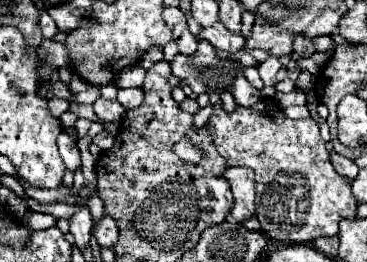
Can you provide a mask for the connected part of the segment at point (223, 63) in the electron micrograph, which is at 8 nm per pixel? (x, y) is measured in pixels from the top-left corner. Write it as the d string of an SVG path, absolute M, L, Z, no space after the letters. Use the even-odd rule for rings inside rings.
M200 41L198 43L196 55L182 55L182 53L178 53L170 61L170 67L172 67L172 73L178 79L186 81L186 85L190 85L196 95L200 95L200 93L218 93L220 95L224 91L230 91L230 93L234 93L234 101L240 107L250 107L250 105L260 101L260 91L254 89L246 81L244 67L236 59L232 59L232 57L220 57L218 51L208 41ZM198 59L200 59L200 63L198 63Z

